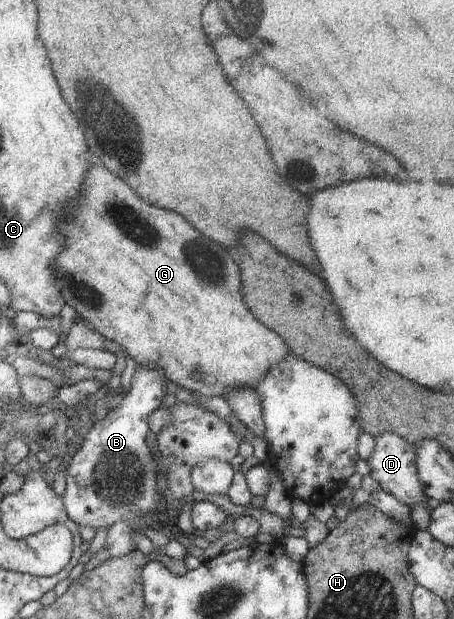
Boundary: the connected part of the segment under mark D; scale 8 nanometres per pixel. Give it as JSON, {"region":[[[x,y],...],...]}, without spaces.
{"region":[[[395,433],[376,436],[374,440],[374,451],[366,461],[370,467],[370,477],[378,483],[380,489],[394,496],[401,504],[416,505],[416,503],[432,504],[431,501],[424,495],[422,486],[418,481],[416,473],[415,451],[413,447],[398,437]]]}

